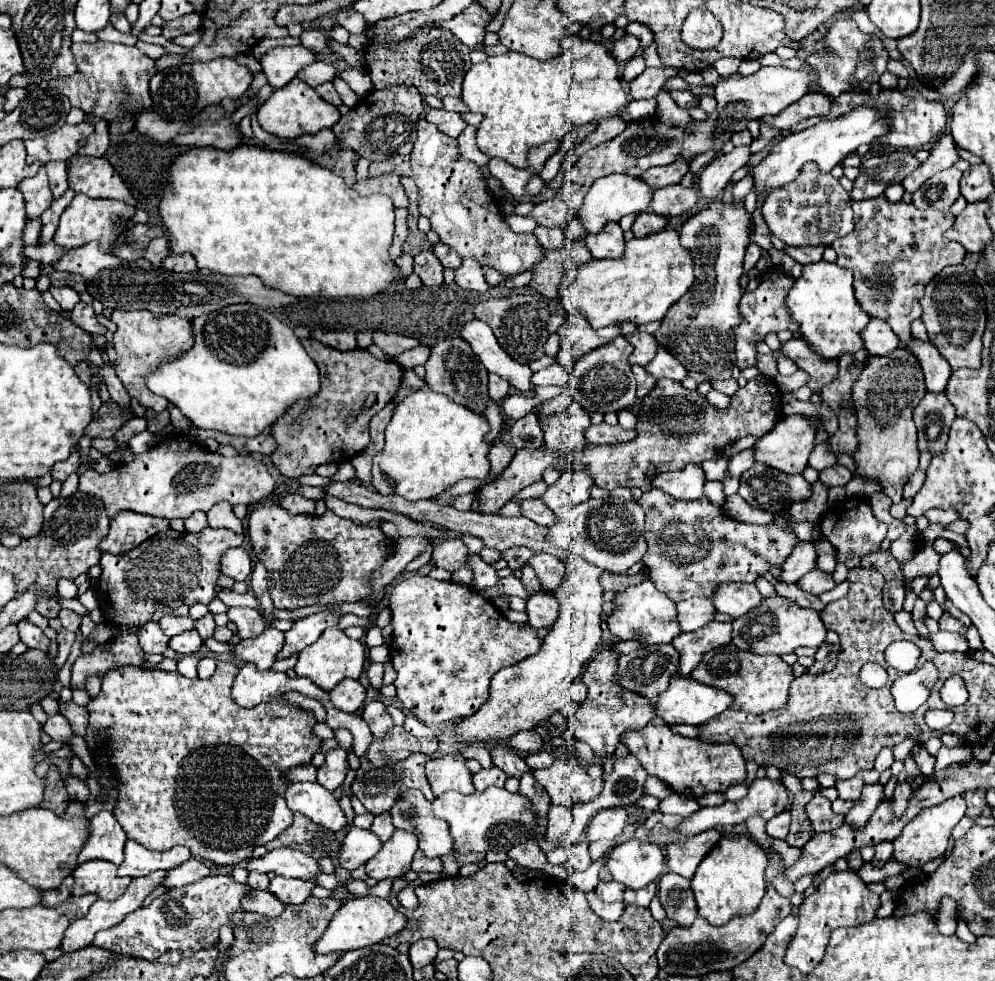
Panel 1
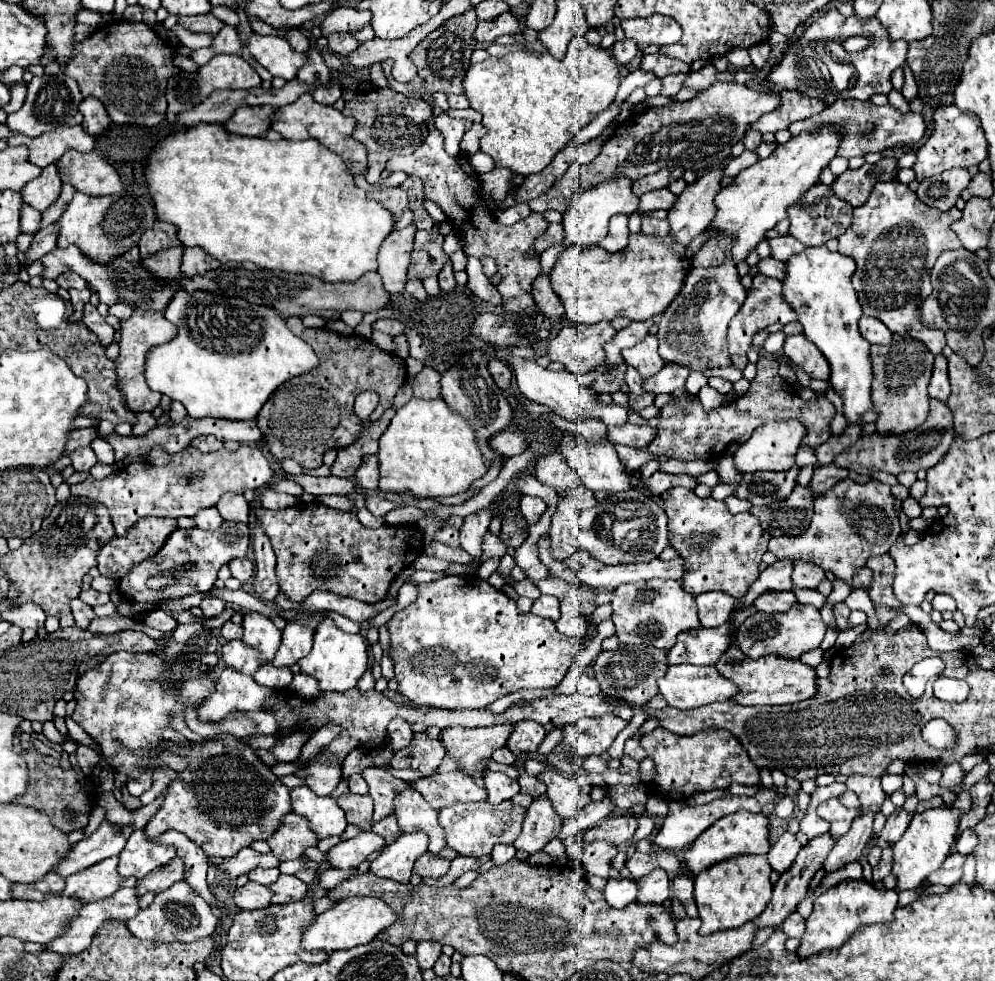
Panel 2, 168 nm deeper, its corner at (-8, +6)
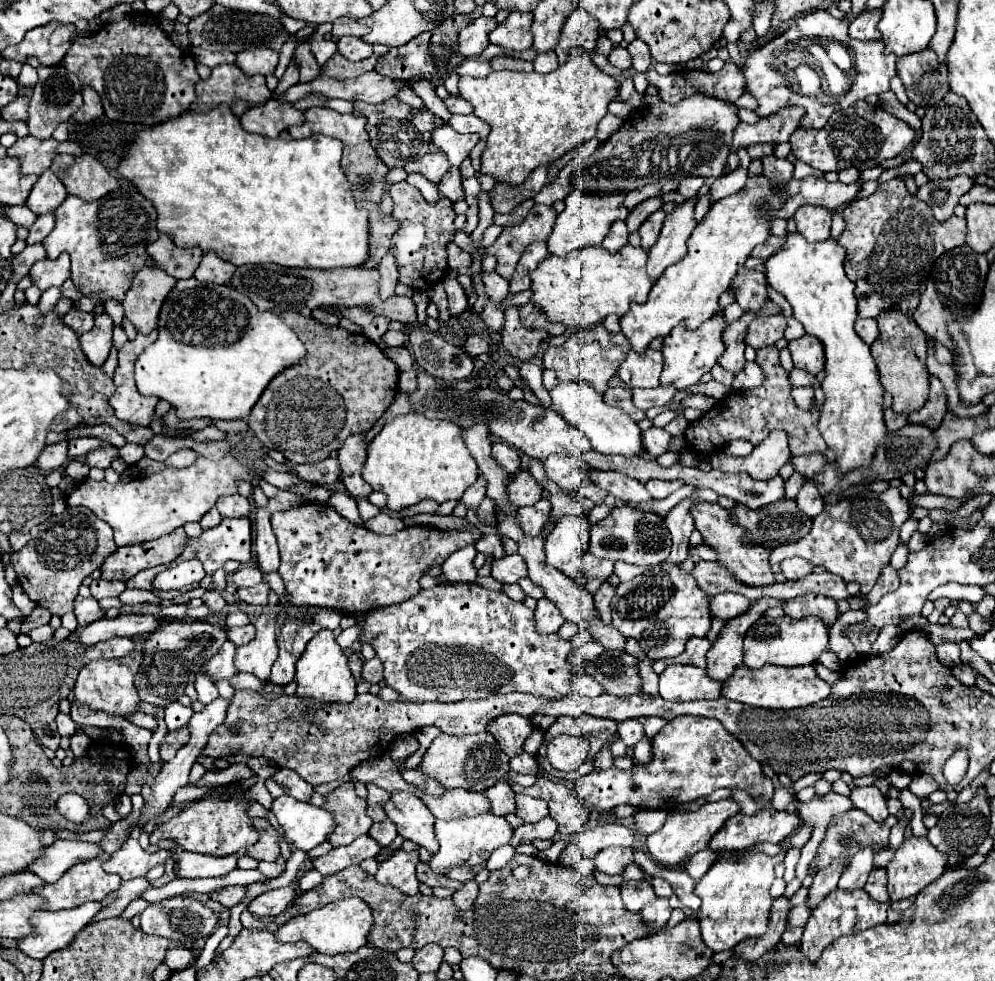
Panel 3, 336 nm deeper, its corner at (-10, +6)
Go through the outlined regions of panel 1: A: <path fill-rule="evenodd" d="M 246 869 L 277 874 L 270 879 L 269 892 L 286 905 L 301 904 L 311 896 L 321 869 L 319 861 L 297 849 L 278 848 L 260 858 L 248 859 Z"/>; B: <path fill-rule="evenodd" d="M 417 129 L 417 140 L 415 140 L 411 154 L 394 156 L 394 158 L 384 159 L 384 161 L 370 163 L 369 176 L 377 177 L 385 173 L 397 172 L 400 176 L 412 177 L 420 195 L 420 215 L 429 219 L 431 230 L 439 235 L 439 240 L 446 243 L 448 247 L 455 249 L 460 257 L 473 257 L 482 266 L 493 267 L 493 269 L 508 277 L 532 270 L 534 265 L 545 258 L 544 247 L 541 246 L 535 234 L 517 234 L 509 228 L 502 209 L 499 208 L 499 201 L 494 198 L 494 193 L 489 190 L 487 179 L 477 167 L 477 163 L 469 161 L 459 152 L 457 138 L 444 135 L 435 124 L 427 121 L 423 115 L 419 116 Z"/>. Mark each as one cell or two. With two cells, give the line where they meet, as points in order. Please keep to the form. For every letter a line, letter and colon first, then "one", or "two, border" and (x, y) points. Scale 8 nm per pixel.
A: two, border (277, 875), (302, 878), (313, 882)
B: one

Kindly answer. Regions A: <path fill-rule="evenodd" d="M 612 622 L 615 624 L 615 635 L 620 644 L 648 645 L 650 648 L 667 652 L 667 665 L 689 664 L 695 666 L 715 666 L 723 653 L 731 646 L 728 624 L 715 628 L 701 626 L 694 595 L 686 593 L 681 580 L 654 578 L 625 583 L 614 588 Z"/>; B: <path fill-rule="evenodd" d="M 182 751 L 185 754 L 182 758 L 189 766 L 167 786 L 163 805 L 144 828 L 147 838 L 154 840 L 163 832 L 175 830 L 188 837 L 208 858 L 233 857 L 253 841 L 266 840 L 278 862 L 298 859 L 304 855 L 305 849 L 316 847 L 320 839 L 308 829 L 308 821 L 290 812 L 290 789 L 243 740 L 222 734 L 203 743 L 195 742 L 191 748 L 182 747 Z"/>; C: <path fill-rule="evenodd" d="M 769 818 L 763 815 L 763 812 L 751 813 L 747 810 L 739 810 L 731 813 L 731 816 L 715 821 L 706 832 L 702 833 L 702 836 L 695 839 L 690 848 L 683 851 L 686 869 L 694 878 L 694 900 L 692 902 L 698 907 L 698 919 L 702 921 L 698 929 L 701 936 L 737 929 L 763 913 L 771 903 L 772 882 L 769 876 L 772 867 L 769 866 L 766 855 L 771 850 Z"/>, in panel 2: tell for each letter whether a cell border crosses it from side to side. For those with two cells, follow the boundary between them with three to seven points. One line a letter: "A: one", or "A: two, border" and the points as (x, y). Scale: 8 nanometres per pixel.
A: two, border (701, 626), (682, 631), (676, 637), (674, 644), (665, 651)
B: two, border (290, 812), (278, 822), (276, 828), (266, 839)
C: two, border (765, 854), (750, 853), (731, 856), (715, 864), (710, 864), (693, 877)

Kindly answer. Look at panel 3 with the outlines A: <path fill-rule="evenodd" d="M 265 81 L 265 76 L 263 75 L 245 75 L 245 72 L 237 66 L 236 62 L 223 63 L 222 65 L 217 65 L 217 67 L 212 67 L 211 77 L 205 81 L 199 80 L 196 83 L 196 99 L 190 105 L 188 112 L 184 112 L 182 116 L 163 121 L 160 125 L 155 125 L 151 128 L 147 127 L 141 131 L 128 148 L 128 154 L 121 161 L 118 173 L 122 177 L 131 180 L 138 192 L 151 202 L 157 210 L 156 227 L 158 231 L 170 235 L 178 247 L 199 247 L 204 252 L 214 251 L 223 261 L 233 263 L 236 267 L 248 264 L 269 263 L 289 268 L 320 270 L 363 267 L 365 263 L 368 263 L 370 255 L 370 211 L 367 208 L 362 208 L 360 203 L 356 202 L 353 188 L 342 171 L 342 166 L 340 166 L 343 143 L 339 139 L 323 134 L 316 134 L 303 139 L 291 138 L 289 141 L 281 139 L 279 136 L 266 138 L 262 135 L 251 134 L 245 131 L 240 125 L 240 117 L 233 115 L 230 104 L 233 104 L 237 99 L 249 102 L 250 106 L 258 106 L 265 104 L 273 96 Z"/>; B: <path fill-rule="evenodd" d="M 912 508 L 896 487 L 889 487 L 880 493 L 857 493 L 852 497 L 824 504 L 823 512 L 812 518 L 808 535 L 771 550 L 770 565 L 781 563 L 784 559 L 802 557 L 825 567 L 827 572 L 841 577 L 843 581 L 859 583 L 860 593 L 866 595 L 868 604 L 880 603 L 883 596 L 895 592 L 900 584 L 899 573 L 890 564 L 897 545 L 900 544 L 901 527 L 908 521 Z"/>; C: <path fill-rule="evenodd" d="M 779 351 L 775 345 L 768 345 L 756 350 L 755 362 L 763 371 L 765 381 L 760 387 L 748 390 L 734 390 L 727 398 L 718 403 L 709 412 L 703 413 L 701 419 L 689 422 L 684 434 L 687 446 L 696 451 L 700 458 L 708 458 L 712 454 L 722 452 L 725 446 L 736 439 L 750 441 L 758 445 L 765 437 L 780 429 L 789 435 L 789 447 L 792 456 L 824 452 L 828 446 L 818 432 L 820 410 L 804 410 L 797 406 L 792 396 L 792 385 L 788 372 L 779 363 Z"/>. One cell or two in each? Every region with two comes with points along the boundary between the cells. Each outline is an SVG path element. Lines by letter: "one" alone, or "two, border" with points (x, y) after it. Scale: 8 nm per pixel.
A: two, border (229, 105), (221, 102), (204, 112), (188, 112)
B: two, border (888, 564), (885, 564), (880, 569), (875, 583), (866, 596)
C: one

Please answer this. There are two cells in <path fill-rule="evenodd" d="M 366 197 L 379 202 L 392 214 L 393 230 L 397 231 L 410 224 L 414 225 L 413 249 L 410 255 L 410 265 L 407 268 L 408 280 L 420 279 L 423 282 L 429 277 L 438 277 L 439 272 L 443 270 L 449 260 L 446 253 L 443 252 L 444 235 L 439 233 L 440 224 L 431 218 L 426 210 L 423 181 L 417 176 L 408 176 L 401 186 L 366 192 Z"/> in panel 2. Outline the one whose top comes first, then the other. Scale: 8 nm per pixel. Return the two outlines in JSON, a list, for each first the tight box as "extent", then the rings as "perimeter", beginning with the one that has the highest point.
[{"extent":[400,176,449,282],"perimeter":[[[408,176],[400,187],[407,191],[415,229],[407,277],[423,282],[429,277],[438,277],[449,261],[442,247],[444,235],[439,233],[438,221],[426,210],[423,181],[417,176]]]},{"extent":[366,186,413,231],"perimeter":[[[400,186],[366,192],[366,197],[383,205],[392,214],[393,230],[397,231],[412,224],[413,213],[409,206],[407,191]]]}]

